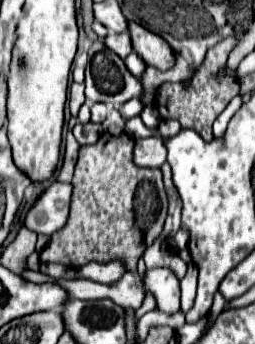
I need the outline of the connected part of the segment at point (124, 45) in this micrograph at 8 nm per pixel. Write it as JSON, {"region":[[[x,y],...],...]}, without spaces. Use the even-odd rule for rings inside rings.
{"region":[[[109,33],[109,35],[105,37],[105,45],[107,45],[111,51],[115,51],[117,55],[121,55],[121,59],[125,59],[125,57],[133,51],[129,33]]]}

